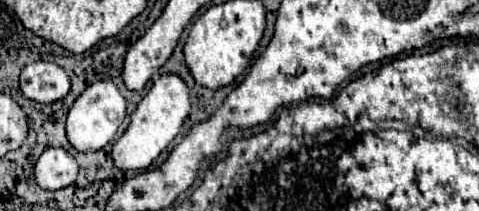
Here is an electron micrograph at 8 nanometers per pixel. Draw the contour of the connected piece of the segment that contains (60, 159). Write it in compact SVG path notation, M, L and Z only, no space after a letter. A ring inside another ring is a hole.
M45 149L35 163L35 179L43 189L57 191L75 183L79 173L77 161L65 149Z

